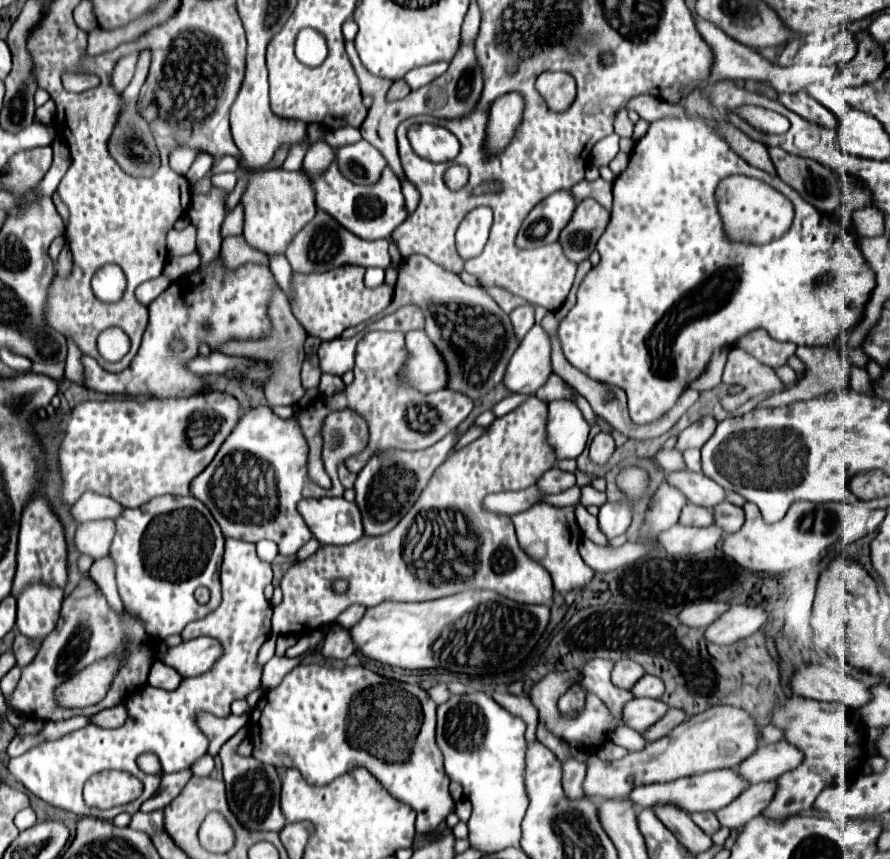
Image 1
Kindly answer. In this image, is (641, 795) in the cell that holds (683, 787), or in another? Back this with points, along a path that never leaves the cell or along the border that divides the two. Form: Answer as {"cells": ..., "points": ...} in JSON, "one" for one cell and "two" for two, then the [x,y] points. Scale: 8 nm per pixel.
{"cells":"one","points":[[662,791]]}

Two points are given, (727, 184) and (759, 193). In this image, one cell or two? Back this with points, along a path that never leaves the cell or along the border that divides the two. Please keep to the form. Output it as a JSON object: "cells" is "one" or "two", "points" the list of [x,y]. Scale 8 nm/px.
{"cells":"one","points":[[741,192]]}

